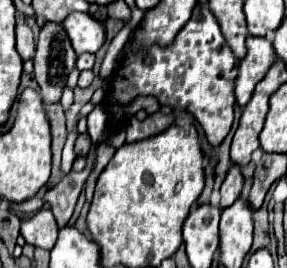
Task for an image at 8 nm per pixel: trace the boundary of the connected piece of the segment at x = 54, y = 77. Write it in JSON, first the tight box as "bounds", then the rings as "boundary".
{"bounds":[33,23,77,105],"boundary":[[[47,23],[39,33],[37,53],[33,59],[35,79],[45,105],[61,99],[61,91],[67,83],[69,71],[75,67],[75,59],[77,55],[71,51],[71,43],[67,43],[61,23]]]}

